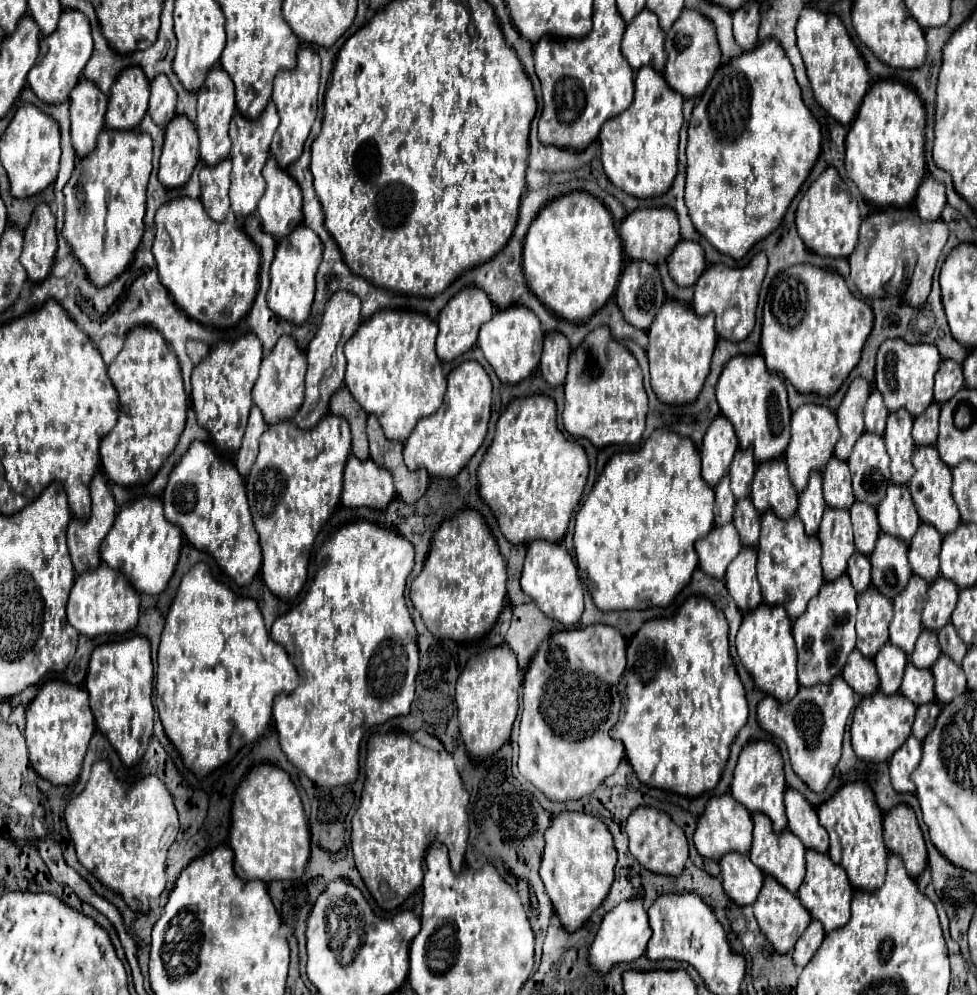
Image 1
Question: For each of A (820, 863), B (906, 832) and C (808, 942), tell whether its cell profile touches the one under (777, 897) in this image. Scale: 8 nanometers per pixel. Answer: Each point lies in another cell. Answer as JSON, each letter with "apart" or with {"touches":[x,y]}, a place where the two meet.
{"A":{"touches":[804,906]},"B":"apart","C":{"touches":[801,934]}}

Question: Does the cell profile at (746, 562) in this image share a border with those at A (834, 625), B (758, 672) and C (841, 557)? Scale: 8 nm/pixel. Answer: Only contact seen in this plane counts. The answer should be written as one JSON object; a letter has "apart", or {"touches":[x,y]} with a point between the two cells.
{"A":"apart","B":{"touches":[754,608]},"C":"apart"}

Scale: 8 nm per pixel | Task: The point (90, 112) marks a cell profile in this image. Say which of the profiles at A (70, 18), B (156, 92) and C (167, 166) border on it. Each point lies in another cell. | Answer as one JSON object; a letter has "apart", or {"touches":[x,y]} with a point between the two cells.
{"A":{"touches":[73,88]},"B":"apart","C":"apart"}

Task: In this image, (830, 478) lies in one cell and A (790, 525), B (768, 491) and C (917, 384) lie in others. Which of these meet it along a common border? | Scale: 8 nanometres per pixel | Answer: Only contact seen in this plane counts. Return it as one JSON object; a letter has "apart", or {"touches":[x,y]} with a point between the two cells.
{"A":"apart","B":"apart","C":"apart"}

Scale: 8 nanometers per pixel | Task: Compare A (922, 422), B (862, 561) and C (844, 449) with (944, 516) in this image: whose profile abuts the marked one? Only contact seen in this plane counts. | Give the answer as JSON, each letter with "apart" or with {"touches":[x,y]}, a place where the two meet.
{"A":{"touches":[926,445]},"B":"apart","C":"apart"}

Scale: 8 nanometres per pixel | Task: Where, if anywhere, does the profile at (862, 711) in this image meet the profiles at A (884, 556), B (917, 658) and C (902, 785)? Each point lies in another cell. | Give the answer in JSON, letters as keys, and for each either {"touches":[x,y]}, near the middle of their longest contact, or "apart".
{"A":"apart","B":"apart","C":{"touches":[899,747]}}

